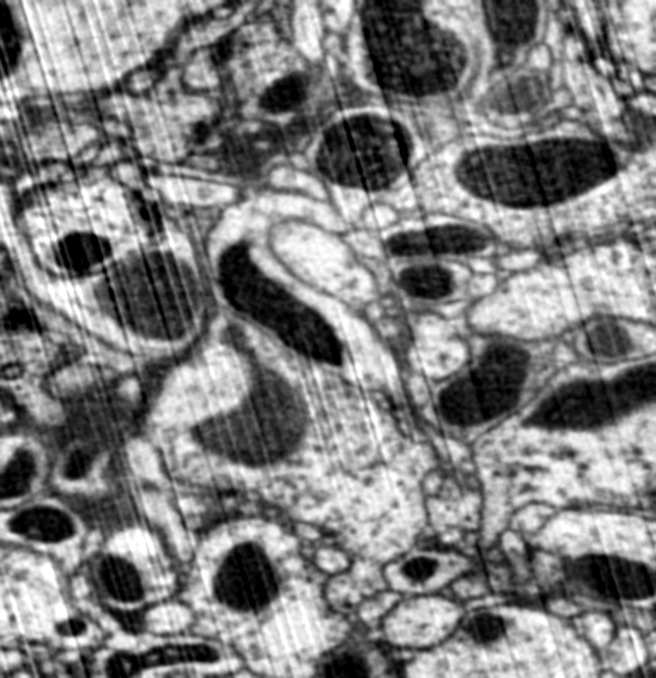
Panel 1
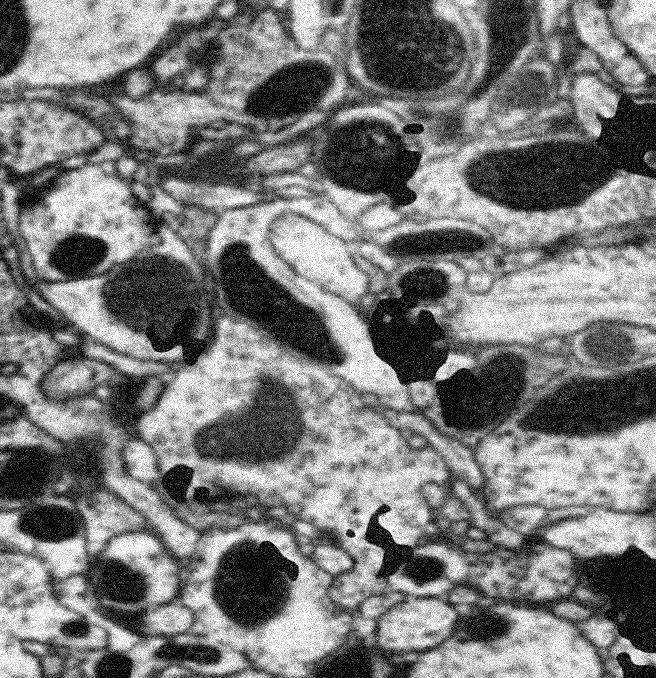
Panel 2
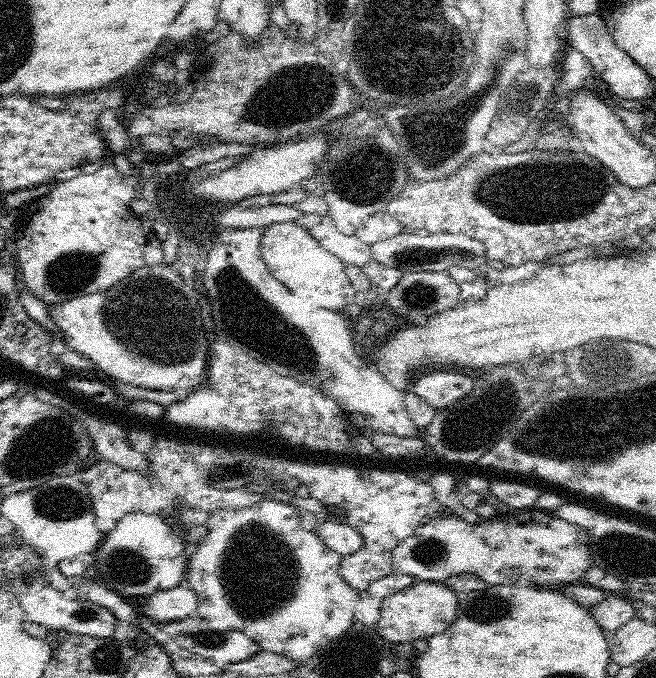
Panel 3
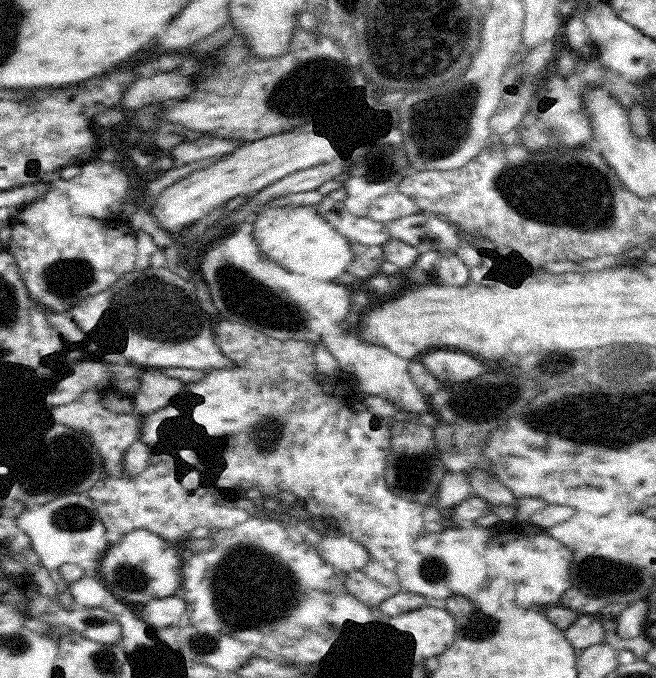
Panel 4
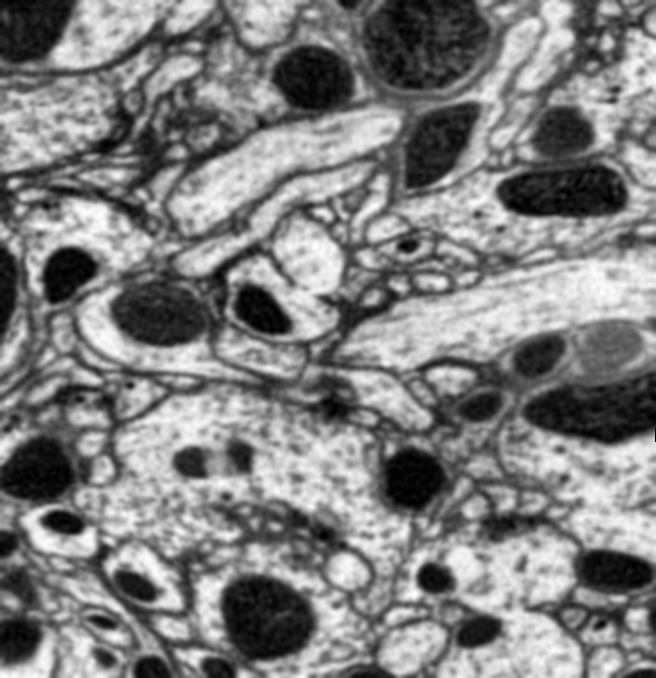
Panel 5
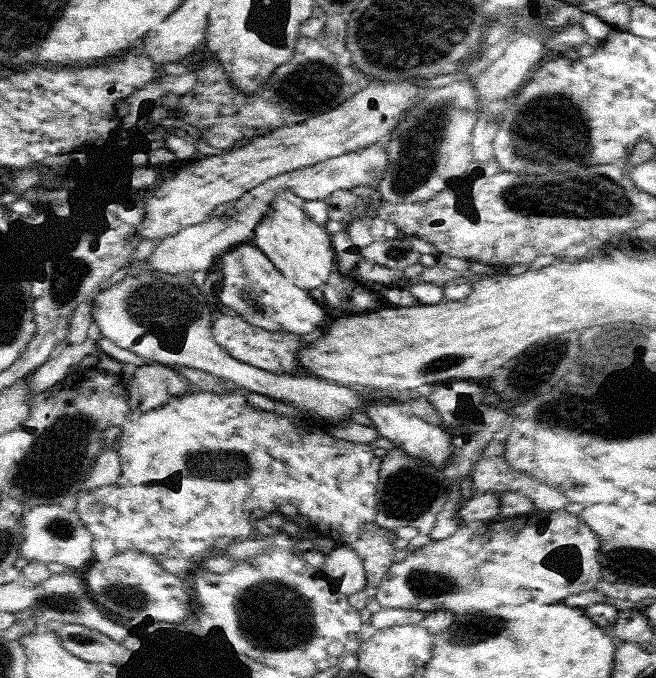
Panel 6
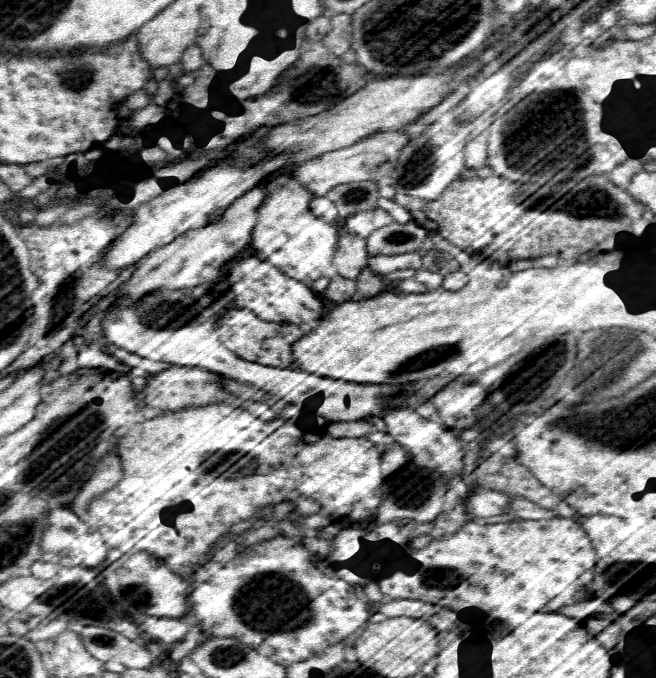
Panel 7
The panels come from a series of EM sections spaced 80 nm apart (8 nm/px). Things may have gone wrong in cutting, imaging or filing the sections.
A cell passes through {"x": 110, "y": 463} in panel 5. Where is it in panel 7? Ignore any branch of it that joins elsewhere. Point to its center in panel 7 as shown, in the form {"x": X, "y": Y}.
{"x": 109, "y": 474}

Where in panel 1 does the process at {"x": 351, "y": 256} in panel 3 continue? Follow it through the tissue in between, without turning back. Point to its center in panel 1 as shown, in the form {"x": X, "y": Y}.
{"x": 245, "y": 276}

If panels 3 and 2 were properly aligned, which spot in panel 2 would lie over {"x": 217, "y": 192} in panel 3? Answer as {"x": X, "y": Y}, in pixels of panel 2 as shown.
{"x": 221, "y": 179}

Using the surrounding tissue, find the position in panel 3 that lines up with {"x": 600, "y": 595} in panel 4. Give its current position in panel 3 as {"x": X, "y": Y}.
{"x": 633, "y": 575}

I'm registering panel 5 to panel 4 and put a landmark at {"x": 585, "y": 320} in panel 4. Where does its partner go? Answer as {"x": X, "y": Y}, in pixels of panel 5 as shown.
{"x": 572, "y": 298}

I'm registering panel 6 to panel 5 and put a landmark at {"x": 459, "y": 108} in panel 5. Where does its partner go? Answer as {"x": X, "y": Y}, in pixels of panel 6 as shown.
{"x": 445, "y": 97}

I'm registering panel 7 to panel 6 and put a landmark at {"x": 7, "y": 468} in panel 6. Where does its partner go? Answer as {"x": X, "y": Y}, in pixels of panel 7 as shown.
{"x": 10, "y": 468}

